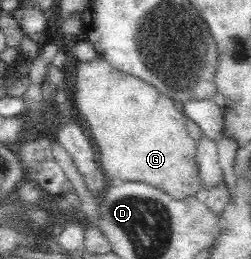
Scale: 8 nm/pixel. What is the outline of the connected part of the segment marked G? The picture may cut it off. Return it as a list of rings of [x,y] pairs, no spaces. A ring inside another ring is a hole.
[[[100,55],[92,61],[82,61],[76,65],[74,106],[78,109],[80,123],[92,133],[100,150],[100,167],[108,179],[118,181],[138,181],[166,191],[174,199],[186,199],[203,189],[200,168],[196,163],[197,142],[186,130],[187,117],[178,103],[164,96],[152,84],[136,76],[114,69]]]

